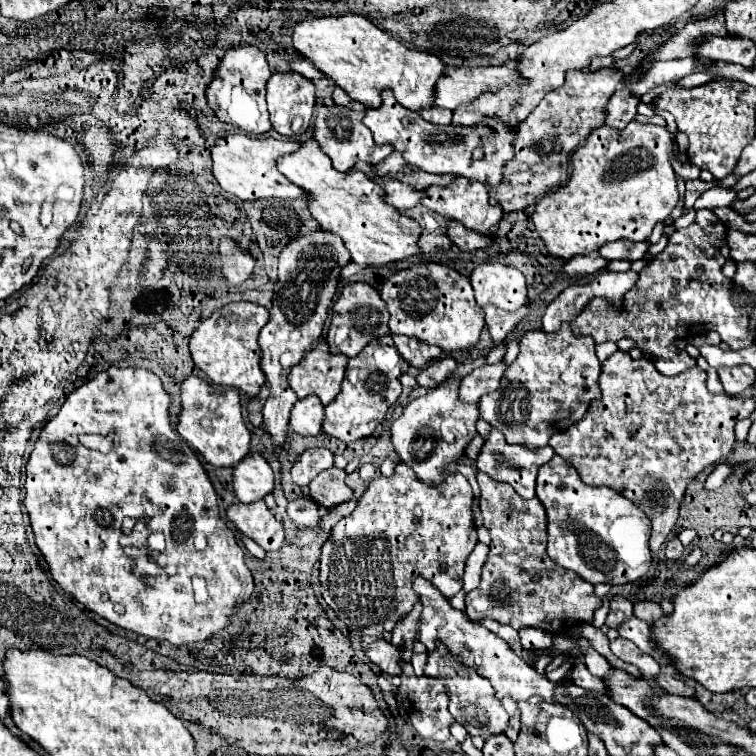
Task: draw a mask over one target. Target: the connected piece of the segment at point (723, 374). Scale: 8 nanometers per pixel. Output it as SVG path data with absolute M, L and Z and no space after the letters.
M749 365L721 367L719 369L719 379L721 379L727 395L739 395L749 385L755 383L755 371Z

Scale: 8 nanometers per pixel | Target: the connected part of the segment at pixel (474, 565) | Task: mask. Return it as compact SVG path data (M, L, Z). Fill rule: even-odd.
M477 543L475 549L471 551L471 555L465 561L465 575L463 575L463 589L465 593L473 591L479 585L479 577L481 577L481 567L487 559L489 547L483 543Z

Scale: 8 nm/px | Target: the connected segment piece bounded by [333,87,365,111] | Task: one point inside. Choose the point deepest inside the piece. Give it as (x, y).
(340, 97)

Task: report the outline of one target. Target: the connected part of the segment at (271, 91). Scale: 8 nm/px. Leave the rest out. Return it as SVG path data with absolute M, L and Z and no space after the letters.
M293 71L273 73L267 83L267 105L273 129L283 137L297 137L309 129L315 87L307 77Z

